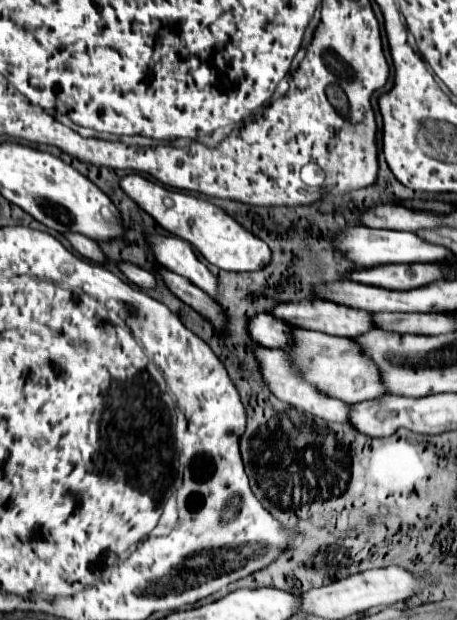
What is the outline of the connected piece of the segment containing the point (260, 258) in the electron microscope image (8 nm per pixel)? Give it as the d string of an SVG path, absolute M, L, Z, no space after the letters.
M127 174L121 178L119 186L125 190L127 196L131 196L131 200L145 210L149 216L155 218L155 222L165 228L169 234L189 242L195 250L199 250L203 254L203 258L221 268L221 270L233 270L233 272L251 272L257 268L263 268L265 264L269 264L269 246L259 240L257 236L253 236L251 232L247 232L239 222L235 222L231 216L227 216L223 210L215 208L213 204L189 196L189 194L181 194L181 192L173 192L163 188L157 182L151 182L139 174Z

